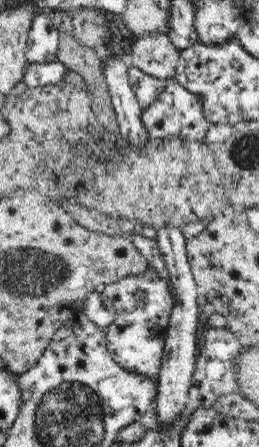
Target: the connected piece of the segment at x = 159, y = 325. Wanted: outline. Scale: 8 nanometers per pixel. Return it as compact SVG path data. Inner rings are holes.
M148 269L145 273L121 278L101 289L113 302L116 312L115 321L104 330L110 354L119 366L154 380L158 380L161 370L170 314L176 304L167 282L167 279L161 280L153 269Z

